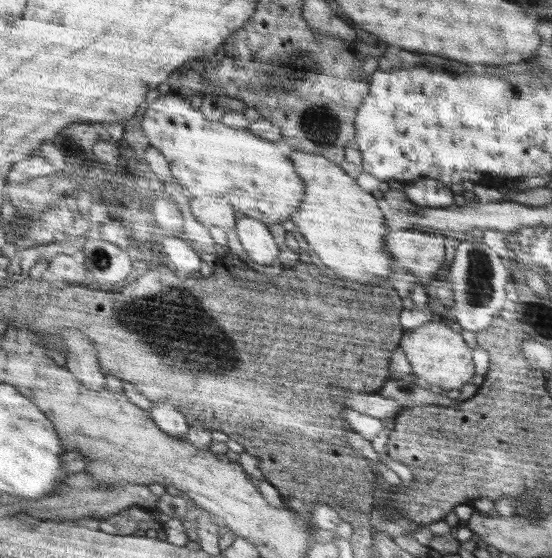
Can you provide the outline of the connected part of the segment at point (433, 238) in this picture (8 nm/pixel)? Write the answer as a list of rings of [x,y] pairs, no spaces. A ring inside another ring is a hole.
[[[413,228],[390,231],[385,248],[391,253],[395,266],[404,266],[425,285],[443,268],[445,236],[441,233],[429,234]]]

